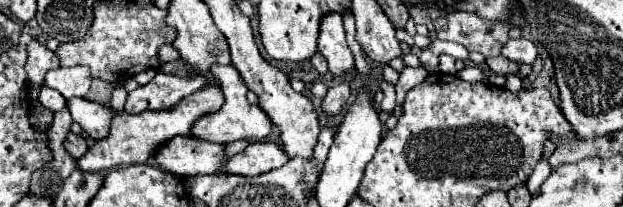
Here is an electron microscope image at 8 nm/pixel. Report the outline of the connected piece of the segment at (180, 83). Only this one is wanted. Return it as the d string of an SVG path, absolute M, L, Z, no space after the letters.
M157 72L149 84L133 90L127 96L125 110L131 114L139 114L143 110L165 110L175 106L179 100L193 94L195 90L203 88L205 84L207 80L203 76L179 78L173 74Z

